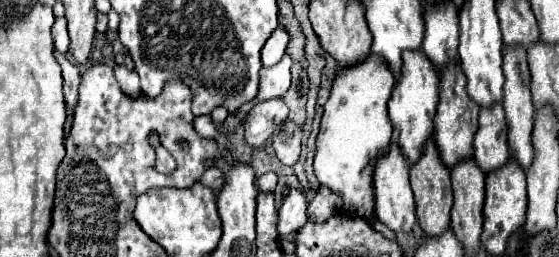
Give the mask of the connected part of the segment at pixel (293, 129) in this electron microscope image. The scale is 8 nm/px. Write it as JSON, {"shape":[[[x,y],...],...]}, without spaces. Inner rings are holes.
{"shape":[[[286,120],[282,124],[282,128],[276,132],[272,144],[274,144],[276,156],[280,158],[280,162],[292,166],[298,160],[298,156],[300,156],[302,128],[298,124],[294,124],[292,120]]]}

